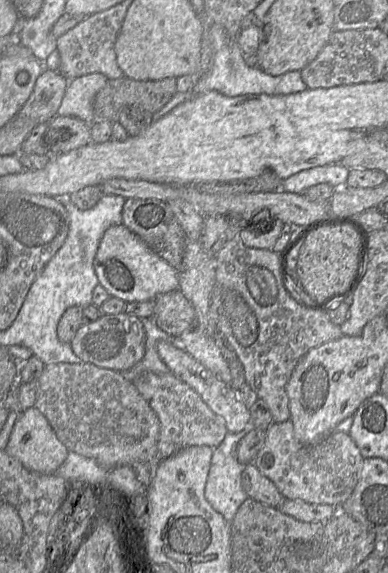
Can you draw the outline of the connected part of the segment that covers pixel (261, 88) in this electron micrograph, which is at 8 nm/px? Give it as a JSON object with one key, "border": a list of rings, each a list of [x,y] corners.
{"border":[[[210,23],[210,39],[214,49],[214,59],[209,69],[209,75],[193,90],[177,92],[160,110],[153,114],[152,122],[156,122],[175,107],[191,100],[196,95],[216,91],[228,97],[252,94],[288,95],[305,91],[308,87],[301,78],[301,71],[290,71],[279,76],[272,76],[262,69],[253,69],[245,62],[245,55],[241,51],[237,38],[231,38],[222,25]]]}

